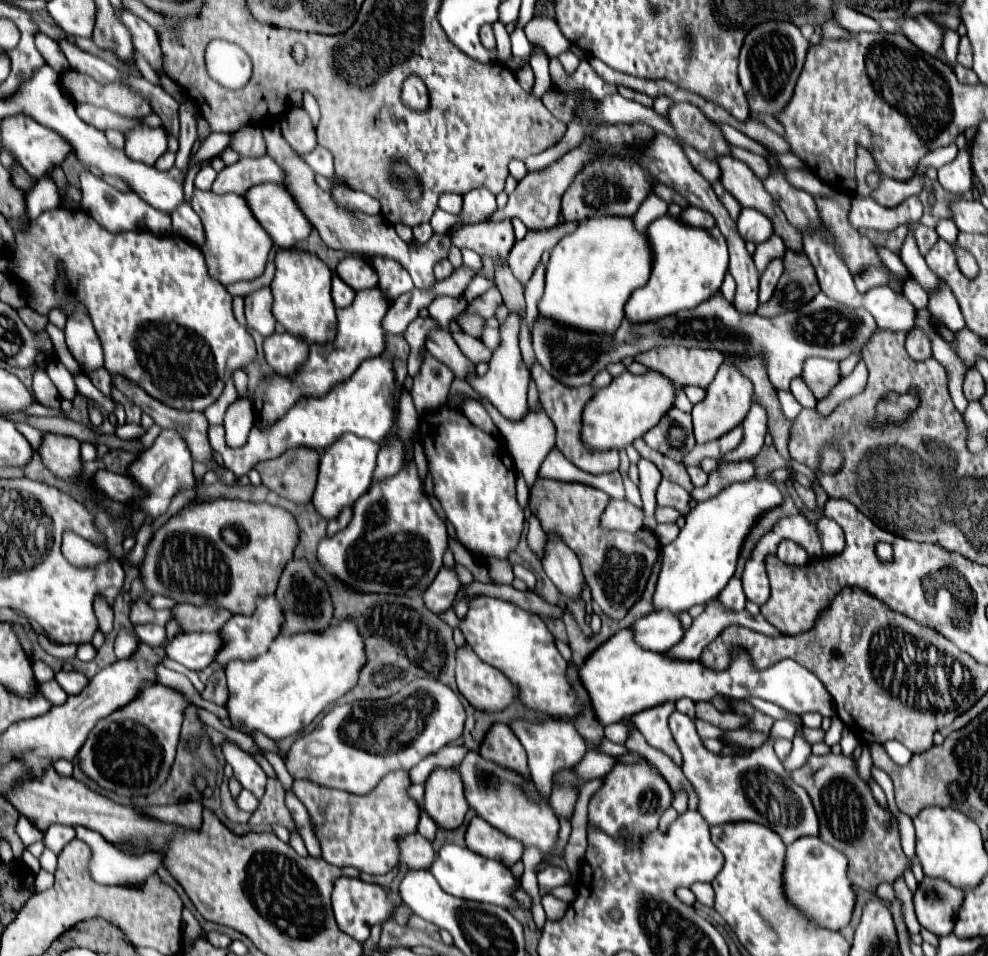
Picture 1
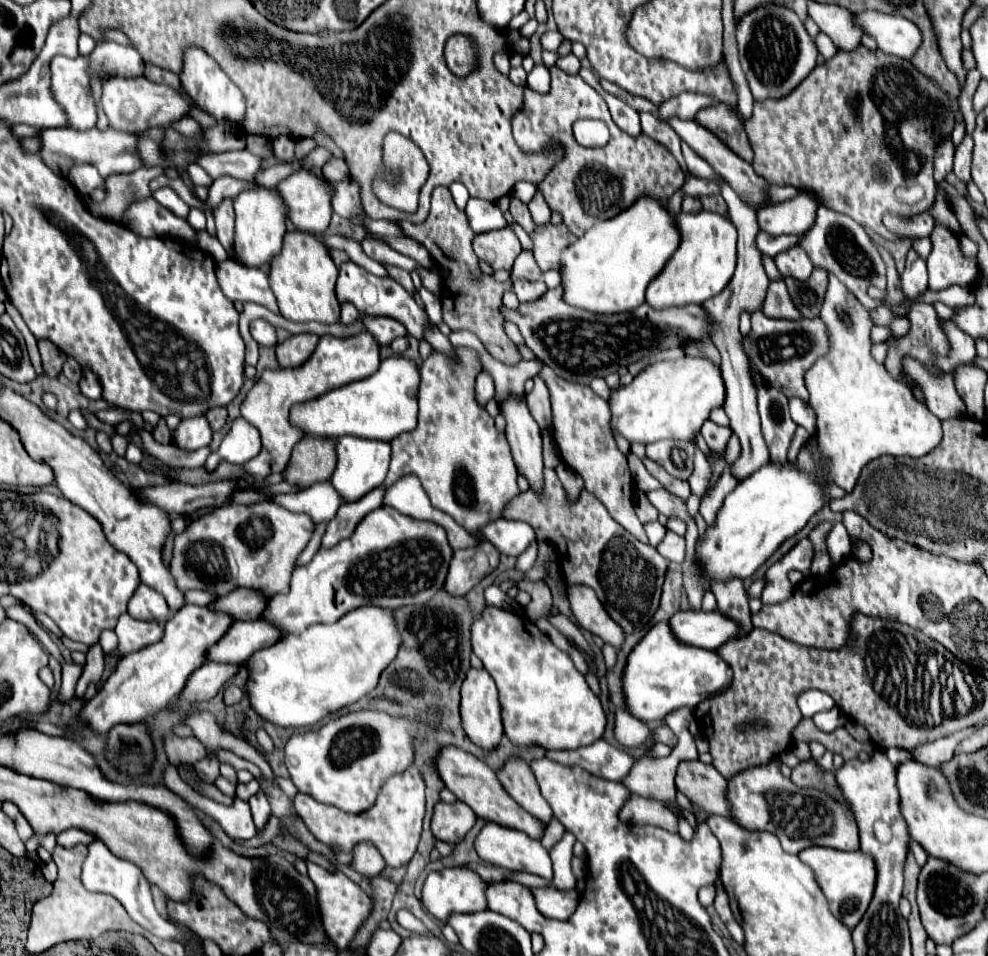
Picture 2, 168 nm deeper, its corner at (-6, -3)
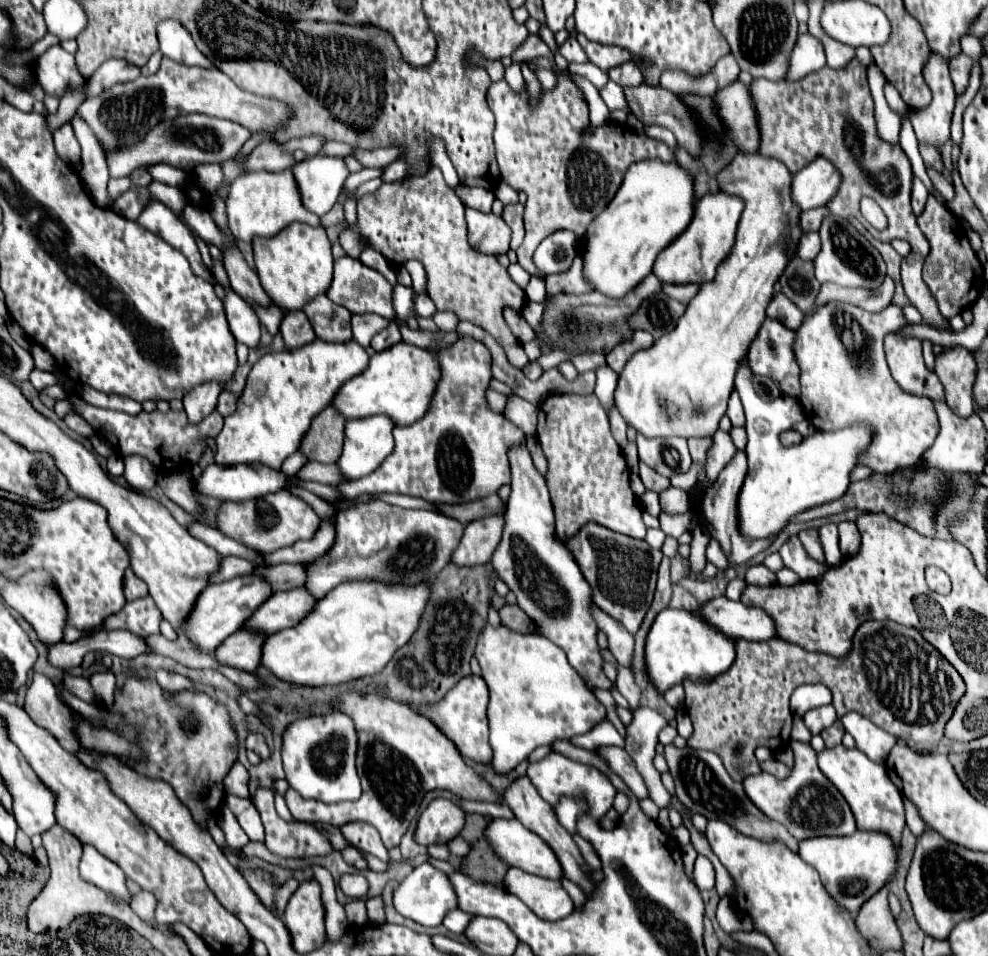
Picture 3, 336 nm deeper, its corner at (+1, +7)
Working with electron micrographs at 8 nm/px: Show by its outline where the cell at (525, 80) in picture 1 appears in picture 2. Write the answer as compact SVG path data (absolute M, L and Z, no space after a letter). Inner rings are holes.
M535 66L529 74L527 74L527 86L535 92L549 92L549 84L551 84L551 78L549 78L549 70L545 66Z

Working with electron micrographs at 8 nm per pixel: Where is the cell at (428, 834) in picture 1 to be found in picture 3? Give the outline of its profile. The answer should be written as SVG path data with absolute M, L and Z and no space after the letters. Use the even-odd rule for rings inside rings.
M456 836L454 840L450 840L446 846L448 846L452 858L462 858L462 856L468 854L468 844L464 844L464 840L460 840L460 836Z

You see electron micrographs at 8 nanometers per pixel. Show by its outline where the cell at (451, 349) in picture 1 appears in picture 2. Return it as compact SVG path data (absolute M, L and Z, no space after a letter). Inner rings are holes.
M345 262L339 268L339 280L337 280L337 300L343 302L351 302L355 304L355 308L361 314L367 316L389 316L395 318L397 322L401 322L407 330L409 336L415 336L417 340L423 340L423 328L427 324L427 314L425 310L413 300L413 296L401 286L397 284L393 278L377 278L373 274L369 274L367 270L363 270L361 266L357 266L355 262Z

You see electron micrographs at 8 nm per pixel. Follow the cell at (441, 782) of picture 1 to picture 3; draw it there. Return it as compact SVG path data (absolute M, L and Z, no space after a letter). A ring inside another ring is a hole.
M436 798L422 812L414 838L424 846L446 844L464 828L464 816L466 814L452 800Z

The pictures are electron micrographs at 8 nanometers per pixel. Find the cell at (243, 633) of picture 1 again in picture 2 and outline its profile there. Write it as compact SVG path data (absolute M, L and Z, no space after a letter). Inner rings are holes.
M381 506L371 514L367 514L357 524L351 538L341 540L333 548L319 548L319 552L307 566L297 568L291 576L289 590L285 594L275 594L271 598L263 618L279 624L285 636L285 634L297 634L311 624L337 622L339 616L359 606L379 606L385 610L395 610L399 606L423 604L429 598L433 598L435 592L439 592L441 586L445 584L451 556L453 556L453 550L449 546L447 532L443 526L427 520L415 520L389 506Z

